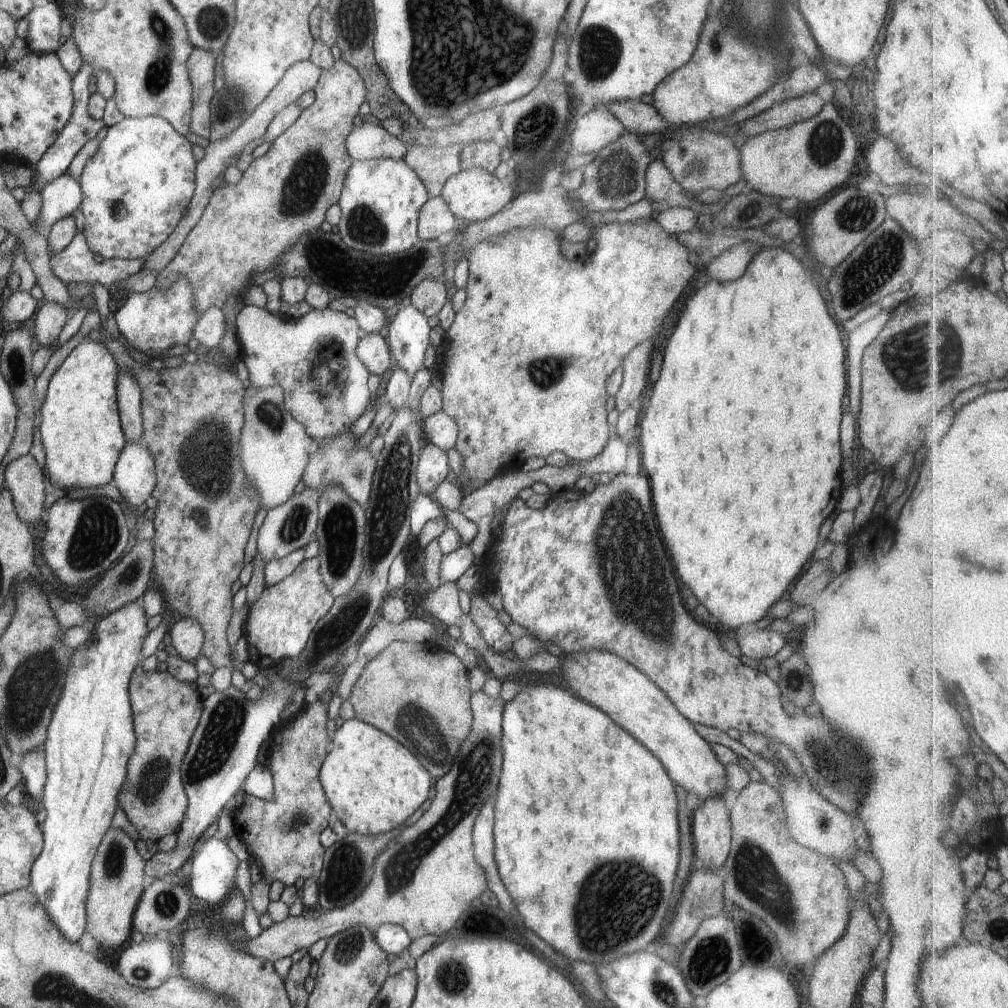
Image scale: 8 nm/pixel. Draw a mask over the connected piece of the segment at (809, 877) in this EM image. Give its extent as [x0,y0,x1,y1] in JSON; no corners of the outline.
[721,781,851,965]

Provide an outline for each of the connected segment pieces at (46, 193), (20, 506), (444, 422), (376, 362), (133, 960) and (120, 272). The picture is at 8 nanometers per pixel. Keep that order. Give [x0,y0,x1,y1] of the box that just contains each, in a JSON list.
[[31,172,83,232],[4,454,46,524],[423,410,457,451],[357,332,392,376],[117,938,172,990],[50,231,145,288]]

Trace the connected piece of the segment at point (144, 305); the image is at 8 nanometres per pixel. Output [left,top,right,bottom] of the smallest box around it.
[114,277,198,352]

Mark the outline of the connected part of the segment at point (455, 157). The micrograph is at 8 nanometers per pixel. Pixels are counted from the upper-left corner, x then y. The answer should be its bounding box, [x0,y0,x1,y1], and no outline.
[403,143,462,197]

